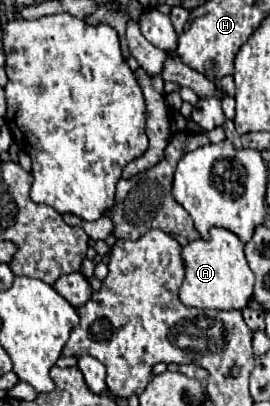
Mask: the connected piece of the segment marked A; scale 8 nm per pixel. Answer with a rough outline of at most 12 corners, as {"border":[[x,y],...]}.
{"border":[[225,229],[185,245],[181,303],[243,309],[245,243]]}

